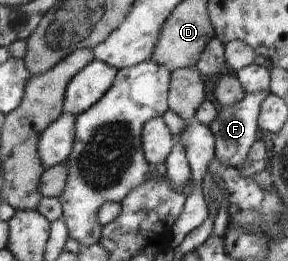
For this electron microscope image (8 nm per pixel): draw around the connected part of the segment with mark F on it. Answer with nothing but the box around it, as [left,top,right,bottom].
[209,92,270,168]

